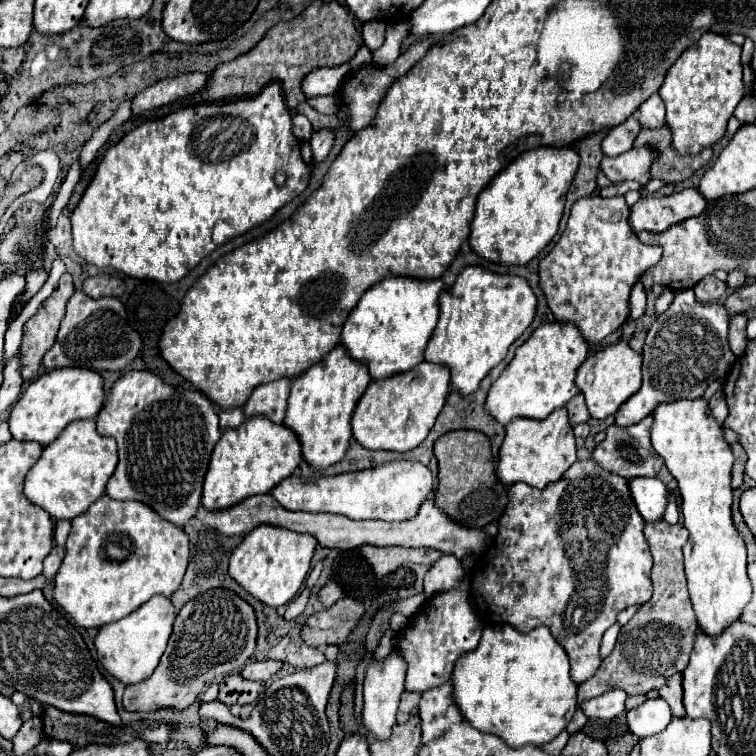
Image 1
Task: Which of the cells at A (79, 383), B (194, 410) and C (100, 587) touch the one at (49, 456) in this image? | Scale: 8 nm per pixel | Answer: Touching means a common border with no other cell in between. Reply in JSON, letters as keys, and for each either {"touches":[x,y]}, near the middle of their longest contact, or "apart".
{"A":{"touches":[65,427]},"B":{"touches":[116,451]},"C":{"touches":[88,507]}}

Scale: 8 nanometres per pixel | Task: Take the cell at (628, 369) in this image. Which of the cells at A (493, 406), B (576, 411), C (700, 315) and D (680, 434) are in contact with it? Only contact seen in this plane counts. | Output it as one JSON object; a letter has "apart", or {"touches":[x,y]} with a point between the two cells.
{"A":{"touches":[575,374]},"B":{"touches":[585,404]},"C":{"touches":[637,390]},"D":"apart"}

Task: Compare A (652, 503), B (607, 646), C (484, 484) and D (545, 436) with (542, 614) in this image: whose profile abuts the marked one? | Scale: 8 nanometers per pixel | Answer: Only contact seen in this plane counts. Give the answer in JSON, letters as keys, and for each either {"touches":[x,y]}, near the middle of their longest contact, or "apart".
{"A":{"touches":[634,503]},"B":{"touches":[601,640]},"C":{"touches":[505,504]},"D":{"touches":[548,483]}}

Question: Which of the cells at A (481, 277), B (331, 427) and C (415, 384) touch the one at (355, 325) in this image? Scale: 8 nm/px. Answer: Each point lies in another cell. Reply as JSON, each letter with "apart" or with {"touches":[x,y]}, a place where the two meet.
{"A":{"touches":[436,323]},"B":{"touches":[356,359]},"C":{"touches":[398,373]}}

